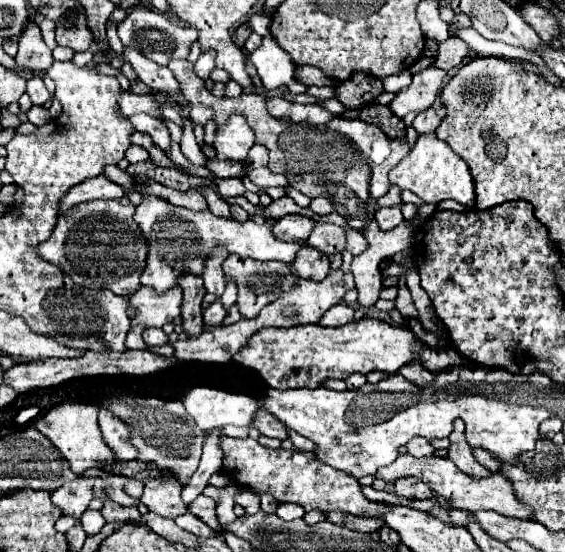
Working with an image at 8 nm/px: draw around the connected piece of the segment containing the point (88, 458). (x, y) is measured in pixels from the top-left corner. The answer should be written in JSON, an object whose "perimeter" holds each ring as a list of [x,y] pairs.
{"perimeter":[[[61,403],[44,415],[36,417],[32,425],[62,451],[62,455],[70,463],[70,469],[76,475],[82,475],[86,469],[102,467],[116,461],[114,451],[102,439],[102,431],[98,427],[98,407],[92,403]]]}

